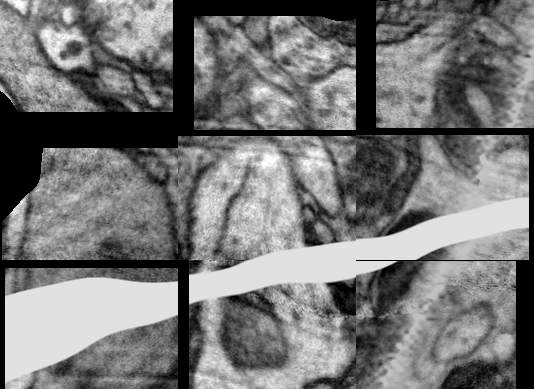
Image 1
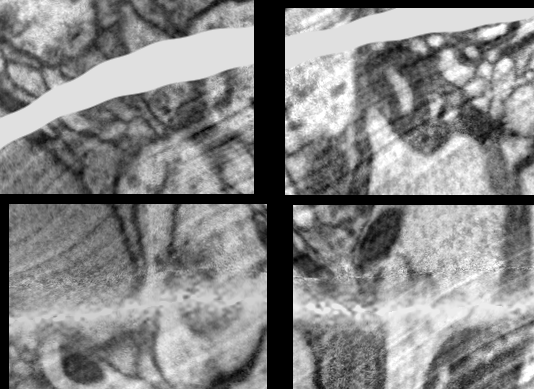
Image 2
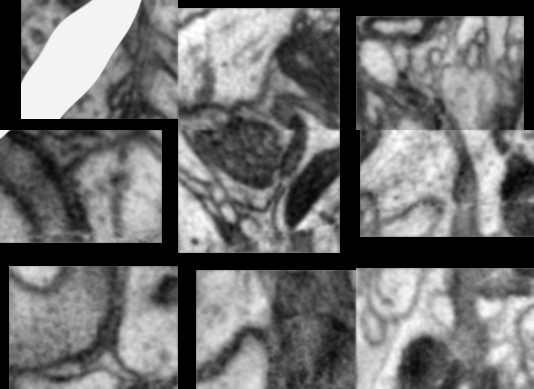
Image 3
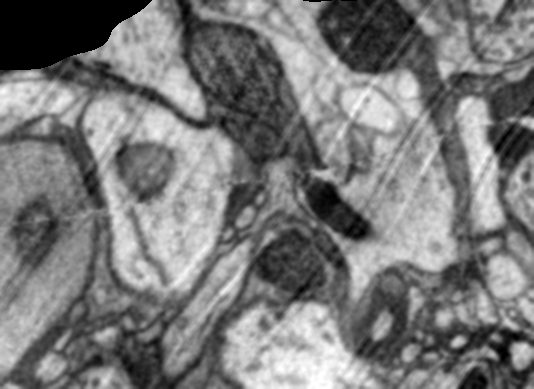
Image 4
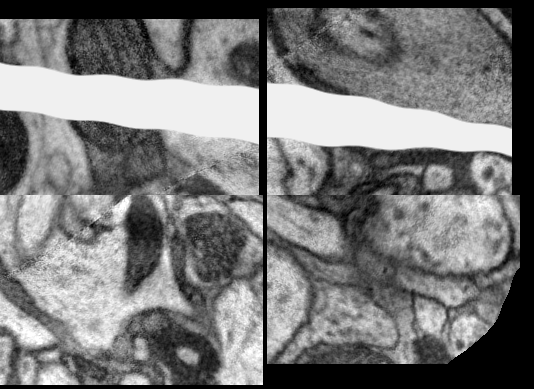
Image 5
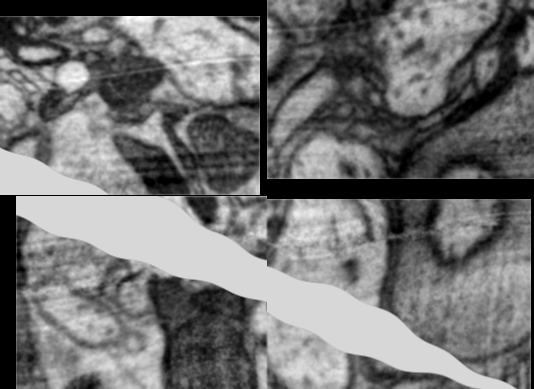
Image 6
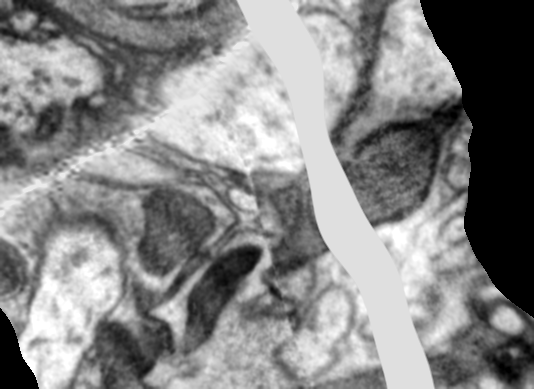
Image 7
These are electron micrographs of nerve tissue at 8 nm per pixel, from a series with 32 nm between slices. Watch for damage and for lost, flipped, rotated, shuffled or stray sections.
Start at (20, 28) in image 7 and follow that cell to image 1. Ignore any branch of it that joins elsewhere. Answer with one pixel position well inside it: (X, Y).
(117, 82)

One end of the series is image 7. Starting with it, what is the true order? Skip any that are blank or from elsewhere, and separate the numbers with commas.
7, 6, 3, 5, 4, 1, 2

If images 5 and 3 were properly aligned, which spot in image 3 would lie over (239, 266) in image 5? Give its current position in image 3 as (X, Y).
(220, 123)

